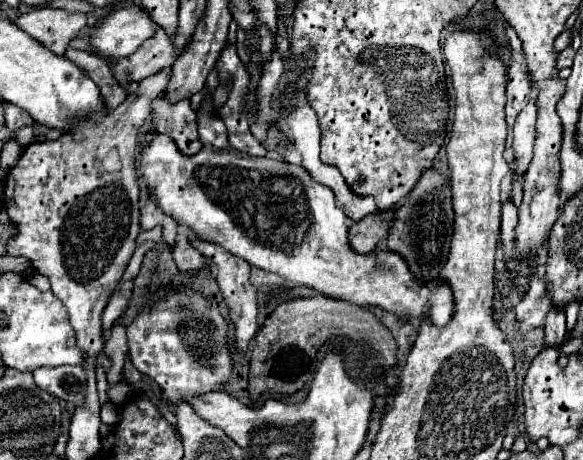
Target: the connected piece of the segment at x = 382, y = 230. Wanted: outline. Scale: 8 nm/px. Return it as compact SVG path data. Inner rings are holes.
M378 212L374 216L364 218L362 222L352 222L350 224L350 244L354 246L354 250L368 254L370 250L376 248L376 244L388 234L388 226L392 222L394 212Z

